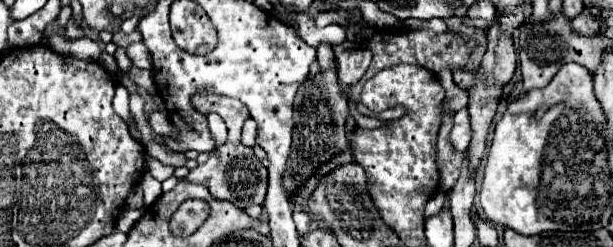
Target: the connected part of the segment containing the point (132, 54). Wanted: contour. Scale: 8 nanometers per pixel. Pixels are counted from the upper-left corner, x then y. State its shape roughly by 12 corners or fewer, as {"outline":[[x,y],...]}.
{"outline":[[143,43],[125,51],[135,67],[153,69],[151,53]]}

